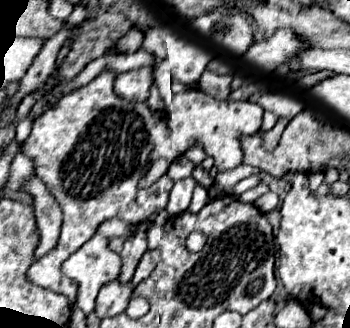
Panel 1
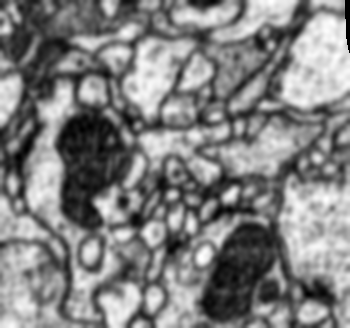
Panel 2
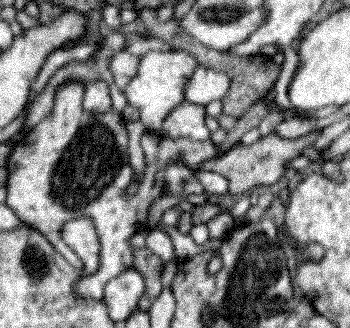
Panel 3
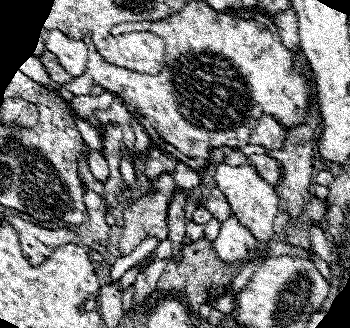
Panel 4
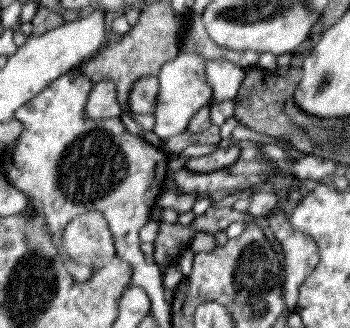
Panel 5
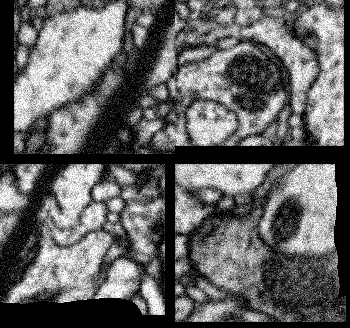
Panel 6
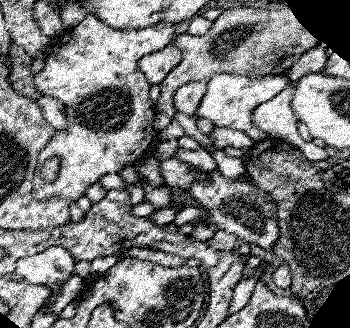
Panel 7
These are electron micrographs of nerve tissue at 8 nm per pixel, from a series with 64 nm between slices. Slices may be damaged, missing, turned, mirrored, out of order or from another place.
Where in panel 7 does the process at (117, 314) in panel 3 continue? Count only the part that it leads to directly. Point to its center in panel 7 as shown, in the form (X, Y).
(55, 266)

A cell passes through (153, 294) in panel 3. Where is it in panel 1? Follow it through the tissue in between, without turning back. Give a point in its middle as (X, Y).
(132, 251)

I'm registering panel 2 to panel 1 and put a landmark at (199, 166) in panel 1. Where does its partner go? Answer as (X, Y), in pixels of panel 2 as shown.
(186, 187)

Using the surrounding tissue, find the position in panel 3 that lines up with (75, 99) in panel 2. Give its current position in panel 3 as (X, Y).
(80, 109)

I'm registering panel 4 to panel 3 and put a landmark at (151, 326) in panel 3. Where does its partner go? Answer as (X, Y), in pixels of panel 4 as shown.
(35, 61)

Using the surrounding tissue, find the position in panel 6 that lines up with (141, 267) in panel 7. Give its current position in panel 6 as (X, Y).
(198, 69)

